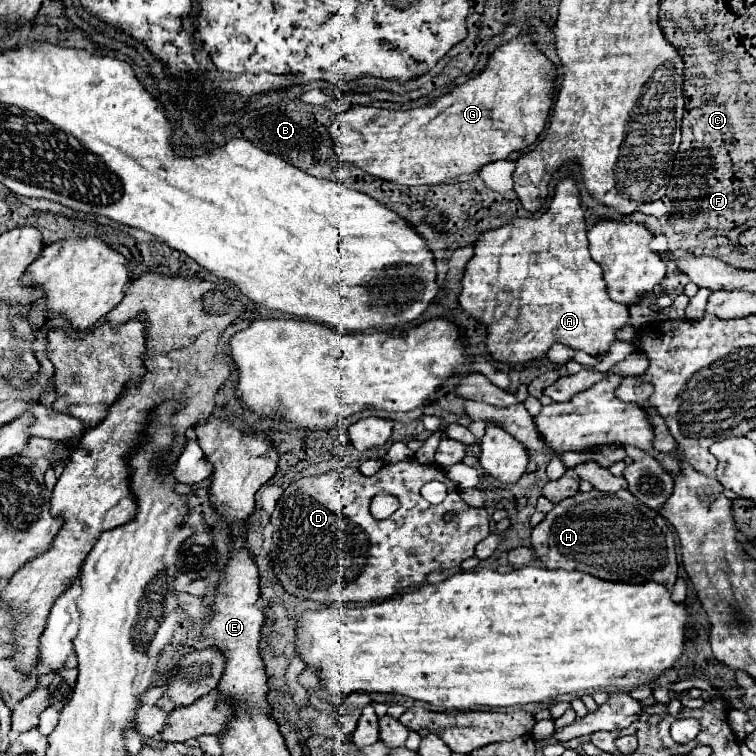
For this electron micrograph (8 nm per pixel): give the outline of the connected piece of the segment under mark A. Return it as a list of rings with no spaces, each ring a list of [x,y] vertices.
[[[573,176],[557,182],[551,206],[539,218],[515,216],[499,228],[481,232],[475,242],[475,254],[465,266],[461,286],[459,306],[487,326],[487,348],[497,368],[523,366],[533,358],[541,358],[553,342],[563,342],[575,350],[599,356],[609,350],[609,344],[615,340],[615,330],[629,322],[627,306],[609,298],[601,266],[589,254],[585,210],[581,208],[579,188]]]

